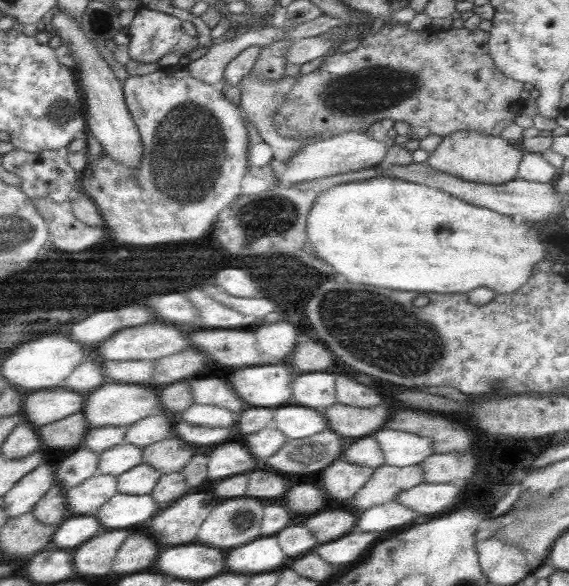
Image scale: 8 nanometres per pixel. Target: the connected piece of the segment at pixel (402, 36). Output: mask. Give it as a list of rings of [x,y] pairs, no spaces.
[[[390,19],[380,26],[379,31],[374,34],[366,34],[367,36],[361,40],[359,46],[354,48],[351,52],[338,53],[333,56],[325,56],[318,68],[312,72],[308,72],[298,77],[296,82],[292,84],[292,88],[288,90],[288,94],[284,96],[283,102],[280,102],[280,106],[276,108],[274,116],[272,116],[272,125],[276,127],[276,131],[280,133],[280,136],[286,137],[298,137],[302,140],[309,140],[312,137],[319,137],[322,132],[330,132],[330,134],[344,133],[348,131],[356,131],[364,133],[367,126],[370,123],[378,122],[386,118],[394,122],[406,122],[410,126],[411,132],[409,138],[420,140],[425,134],[434,134],[434,136],[446,136],[447,134],[456,131],[476,131],[478,133],[499,136],[500,132],[514,123],[514,118],[524,112],[527,107],[527,102],[521,97],[524,92],[522,88],[524,86],[521,82],[506,78],[499,70],[496,70],[494,64],[492,64],[491,58],[488,57],[486,45],[487,45],[487,32],[476,30],[466,30],[466,28],[453,28],[444,30],[436,30],[433,27],[421,29],[419,31],[408,30],[406,24]]]

